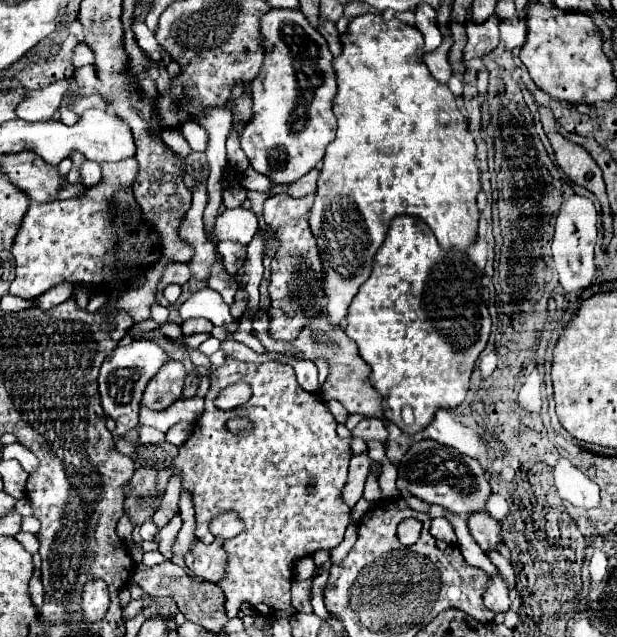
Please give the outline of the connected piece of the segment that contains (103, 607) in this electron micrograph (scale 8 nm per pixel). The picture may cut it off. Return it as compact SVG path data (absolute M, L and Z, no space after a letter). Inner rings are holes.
M93 579L85 585L83 589L83 619L85 621L101 621L107 613L109 607L109 593L107 593L107 585L101 579Z

